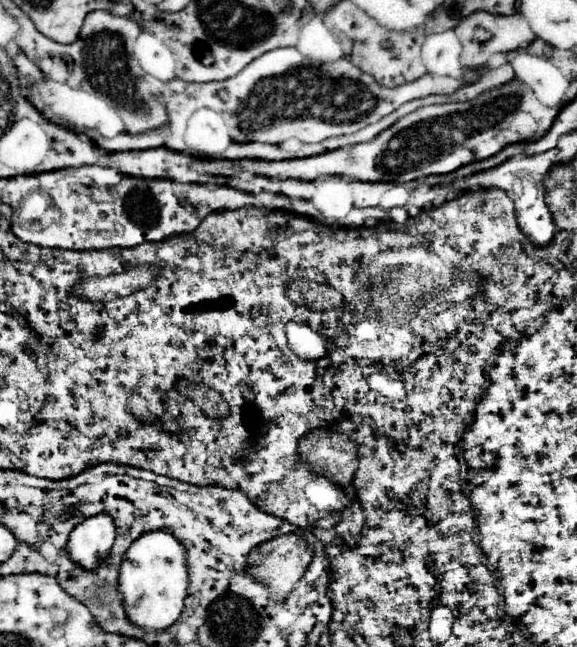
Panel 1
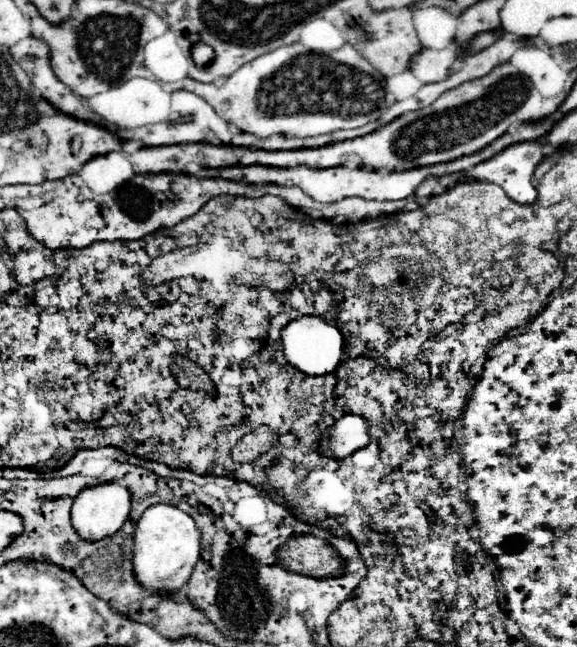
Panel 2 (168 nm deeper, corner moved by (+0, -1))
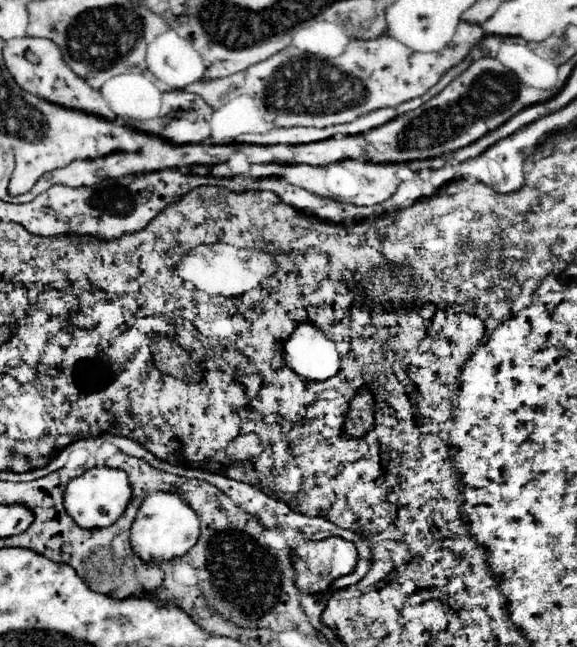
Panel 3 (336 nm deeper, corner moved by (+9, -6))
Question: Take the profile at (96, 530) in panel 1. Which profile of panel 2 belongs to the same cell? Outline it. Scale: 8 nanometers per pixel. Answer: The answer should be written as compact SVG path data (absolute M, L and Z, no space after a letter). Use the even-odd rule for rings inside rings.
M109 481L109 483L99 483L93 487L83 487L79 495L73 499L71 507L71 521L73 527L83 535L87 541L99 541L103 537L109 537L121 529L121 525L127 521L131 511L131 493L127 487Z

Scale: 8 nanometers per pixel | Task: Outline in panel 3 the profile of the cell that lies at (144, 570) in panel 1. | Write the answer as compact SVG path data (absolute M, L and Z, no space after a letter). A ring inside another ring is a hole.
M154 492L144 498L130 530L130 542L134 554L140 560L146 560L146 564L160 564L162 560L182 558L198 542L198 536L200 536L200 522L192 512L192 508L178 494L166 494L166 492Z

